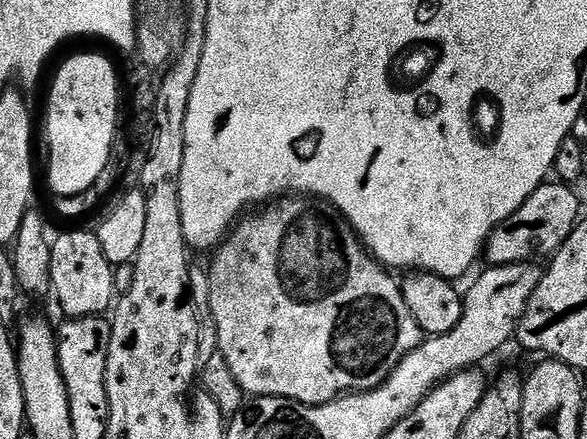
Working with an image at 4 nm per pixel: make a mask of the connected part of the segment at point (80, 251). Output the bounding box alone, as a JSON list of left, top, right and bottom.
[51,229,117,318]

